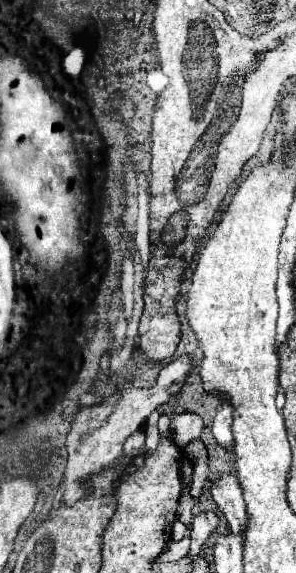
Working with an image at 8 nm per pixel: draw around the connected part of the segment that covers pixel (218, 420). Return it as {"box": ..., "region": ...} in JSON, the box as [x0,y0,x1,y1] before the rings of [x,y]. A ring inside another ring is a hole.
{"box":[212,400,234,446],"region":[[[226,400],[220,408],[220,412],[216,414],[214,418],[214,424],[212,424],[212,432],[214,432],[214,438],[218,440],[218,444],[222,446],[232,446],[234,442],[234,436],[232,436],[232,422],[234,422],[234,416],[232,416],[232,404]]]}

